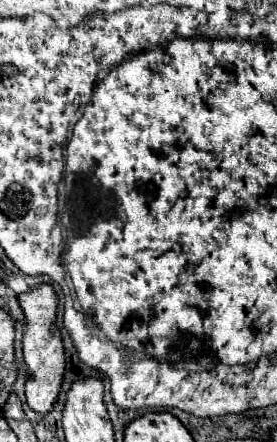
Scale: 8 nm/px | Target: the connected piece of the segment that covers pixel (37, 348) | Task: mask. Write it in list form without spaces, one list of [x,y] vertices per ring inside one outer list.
[[[39,283],[27,293],[19,295],[19,305],[25,313],[25,333],[23,333],[23,359],[29,371],[25,393],[27,393],[27,405],[37,413],[51,411],[59,389],[61,379],[65,371],[65,355],[63,355],[63,343],[61,333],[55,327],[55,315],[57,315],[57,295],[49,283]]]

